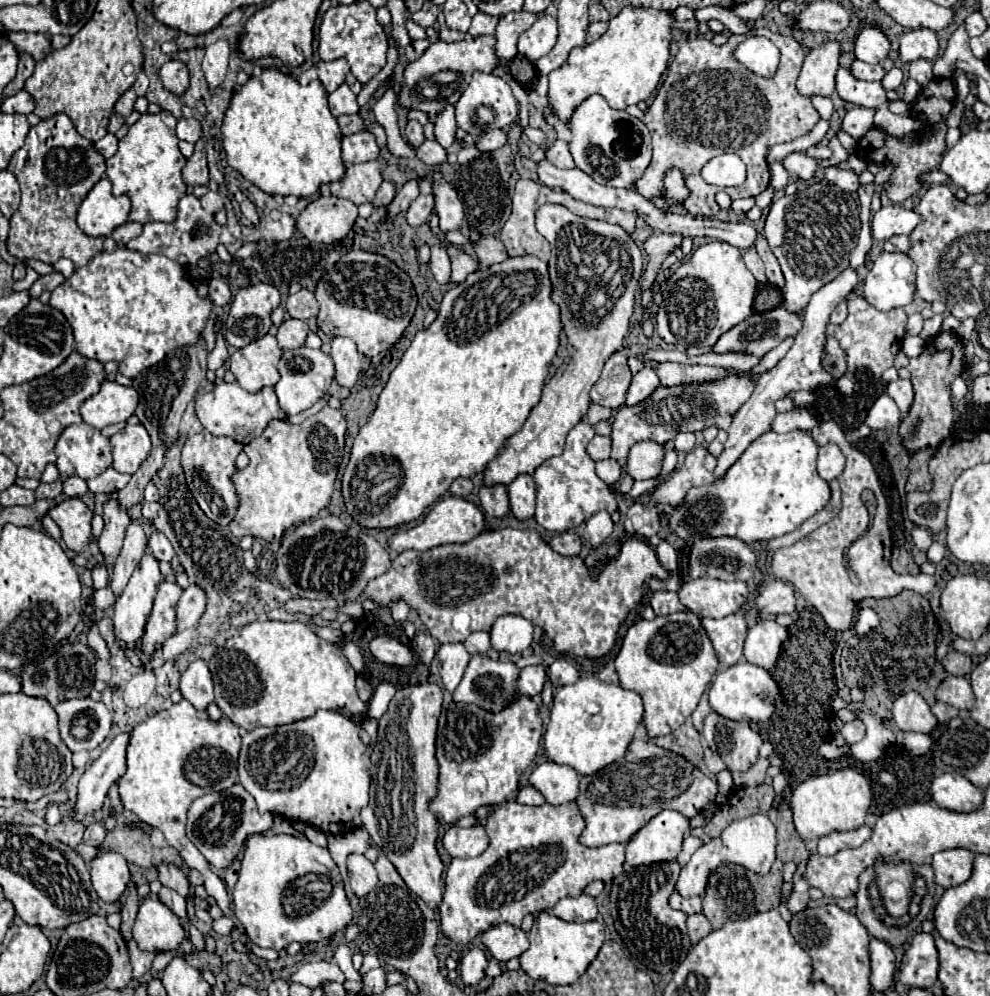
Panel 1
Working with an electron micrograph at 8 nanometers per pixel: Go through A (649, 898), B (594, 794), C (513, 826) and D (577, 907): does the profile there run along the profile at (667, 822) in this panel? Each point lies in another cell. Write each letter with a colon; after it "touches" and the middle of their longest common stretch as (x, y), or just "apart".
A: touches (652, 863)
B: touches (655, 816)
C: touches (625, 854)
D: apart

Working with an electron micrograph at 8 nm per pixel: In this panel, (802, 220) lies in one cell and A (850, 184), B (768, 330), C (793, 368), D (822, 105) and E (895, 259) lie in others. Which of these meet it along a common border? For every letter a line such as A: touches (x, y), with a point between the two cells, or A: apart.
A: touches (838, 187)
B: touches (791, 312)
C: touches (821, 286)
D: apart
E: apart

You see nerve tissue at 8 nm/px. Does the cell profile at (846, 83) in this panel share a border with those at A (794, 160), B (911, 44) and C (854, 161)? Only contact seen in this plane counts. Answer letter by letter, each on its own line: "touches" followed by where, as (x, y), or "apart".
A: apart
B: apart
C: apart

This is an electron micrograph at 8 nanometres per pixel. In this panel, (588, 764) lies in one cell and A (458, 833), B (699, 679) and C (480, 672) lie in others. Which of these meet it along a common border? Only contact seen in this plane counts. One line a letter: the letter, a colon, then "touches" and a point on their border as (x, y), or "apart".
A: apart
B: touches (639, 695)
C: apart

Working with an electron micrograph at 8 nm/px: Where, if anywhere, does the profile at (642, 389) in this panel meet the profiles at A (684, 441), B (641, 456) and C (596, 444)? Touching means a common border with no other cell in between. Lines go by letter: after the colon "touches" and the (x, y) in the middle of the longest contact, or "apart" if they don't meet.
A: apart
B: apart
C: apart

